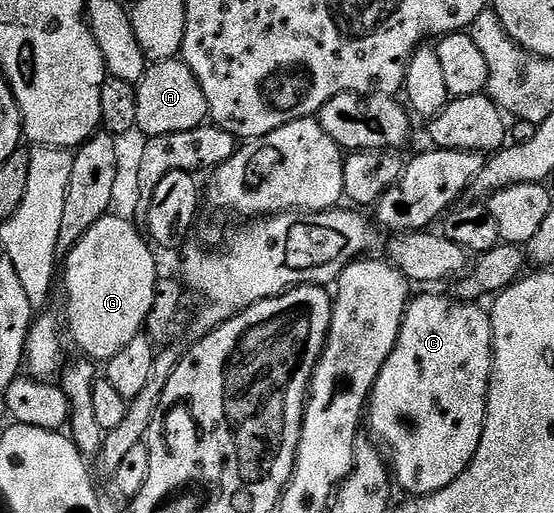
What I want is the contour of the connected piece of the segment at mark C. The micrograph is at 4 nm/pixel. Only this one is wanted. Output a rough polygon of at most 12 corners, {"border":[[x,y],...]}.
{"border":[[408,303],[366,423],[412,497],[477,454],[491,318]]}

